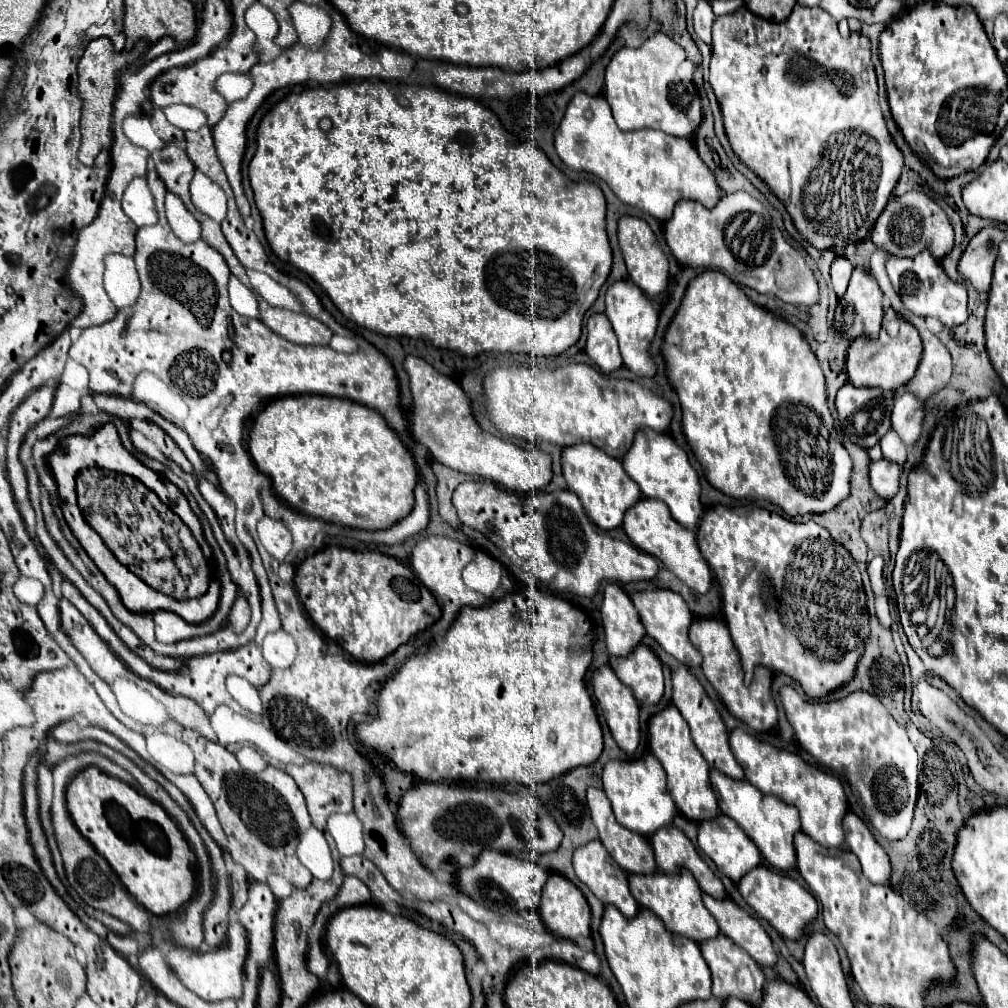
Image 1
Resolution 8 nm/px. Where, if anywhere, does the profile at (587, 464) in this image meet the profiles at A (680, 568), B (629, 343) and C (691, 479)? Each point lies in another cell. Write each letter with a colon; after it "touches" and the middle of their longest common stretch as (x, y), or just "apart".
A: touches (629, 508)
B: apart
C: touches (631, 478)

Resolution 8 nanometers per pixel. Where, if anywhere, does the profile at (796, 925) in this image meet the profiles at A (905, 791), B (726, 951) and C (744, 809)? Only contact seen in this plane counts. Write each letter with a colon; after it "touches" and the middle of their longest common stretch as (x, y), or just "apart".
A: apart
B: apart
C: touches (774, 868)

